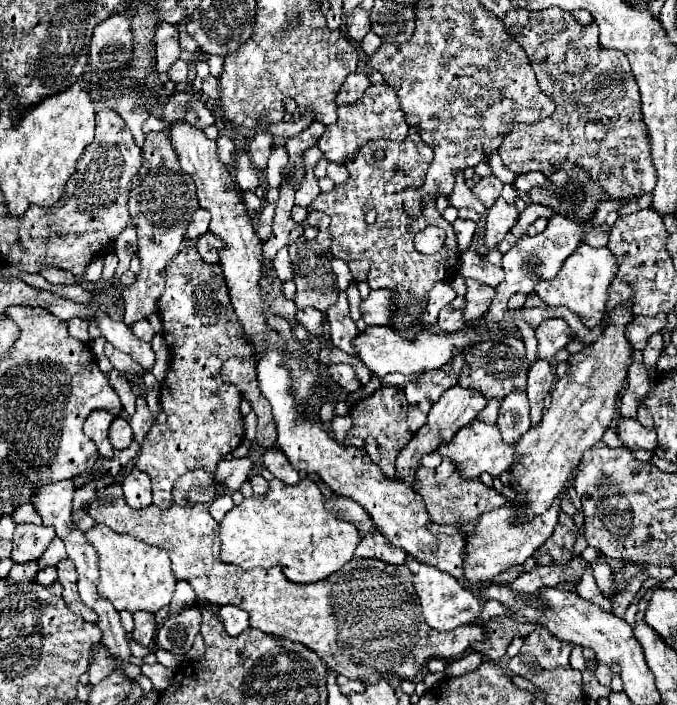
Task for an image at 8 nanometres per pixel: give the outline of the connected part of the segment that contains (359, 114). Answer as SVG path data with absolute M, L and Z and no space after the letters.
M374 84L366 88L366 96L358 98L354 104L346 104L338 108L338 122L332 126L326 126L324 134L318 140L320 150L326 154L326 160L344 164L346 156L360 150L368 140L402 140L408 134L408 124L404 122L404 116L398 106L398 96L394 94L394 88L388 88L386 84Z

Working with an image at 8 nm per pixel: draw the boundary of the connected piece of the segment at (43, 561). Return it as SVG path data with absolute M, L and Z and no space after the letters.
M54 538L52 544L48 546L48 550L44 552L44 556L38 560L38 570L44 570L46 566L56 566L60 560L66 558L66 550L64 550L64 542L60 538Z

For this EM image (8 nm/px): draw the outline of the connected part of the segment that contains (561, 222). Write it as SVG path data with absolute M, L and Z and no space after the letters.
M604 200L598 204L598 210L596 210L596 216L592 218L592 222L588 222L586 226L582 226L580 222L576 220L570 220L570 218L564 218L564 216L552 216L546 230L536 234L536 236L528 236L524 234L518 244L506 252L502 256L502 268L506 272L506 280L498 286L498 294L494 296L488 312L484 314L484 318L480 320L474 320L474 326L496 326L500 324L500 320L504 318L504 312L506 312L506 304L508 304L508 298L516 292L526 292L526 294L532 294L534 292L534 284L538 284L538 280L552 280L558 270L562 268L564 260L576 250L576 246L582 242L582 234L590 232L592 228L604 224L606 220L606 214L612 212L612 210L618 210L622 204L626 204L630 200Z

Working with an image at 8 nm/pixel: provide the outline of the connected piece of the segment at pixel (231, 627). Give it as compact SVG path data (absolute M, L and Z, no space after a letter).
M222 606L218 616L230 636L238 636L238 632L244 632L248 628L248 612L238 606Z

